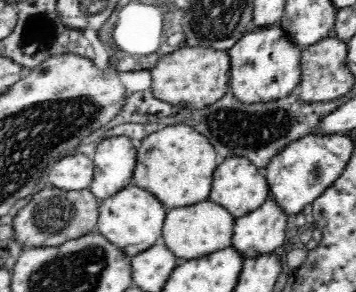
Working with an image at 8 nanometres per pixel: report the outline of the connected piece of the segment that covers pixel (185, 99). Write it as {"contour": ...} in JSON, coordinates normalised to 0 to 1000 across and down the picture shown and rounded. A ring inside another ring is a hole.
{"contour":[[[520,151],[486,185],[480,178],[463,185],[475,192],[447,205],[421,240],[435,336],[483,360],[565,370],[598,356],[604,342],[621,342],[649,312],[652,192],[640,175]]]}

